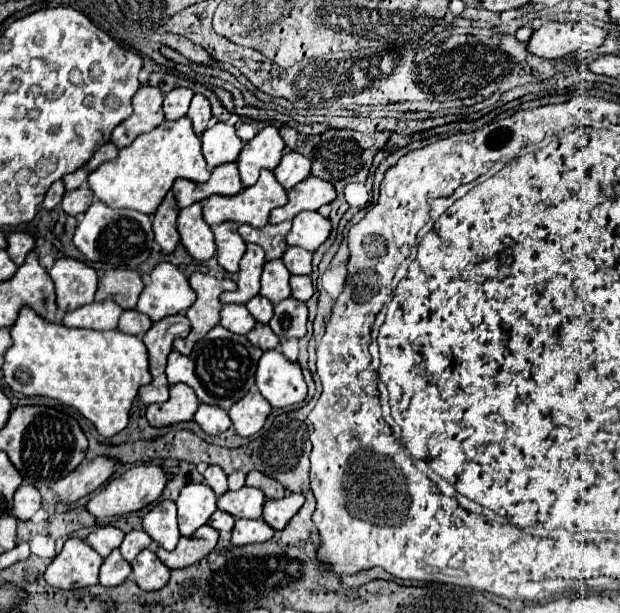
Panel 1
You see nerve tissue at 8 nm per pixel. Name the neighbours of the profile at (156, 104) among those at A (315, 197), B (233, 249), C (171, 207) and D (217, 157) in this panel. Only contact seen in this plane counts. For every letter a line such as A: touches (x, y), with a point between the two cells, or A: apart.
A: apart
B: apart
C: apart
D: apart

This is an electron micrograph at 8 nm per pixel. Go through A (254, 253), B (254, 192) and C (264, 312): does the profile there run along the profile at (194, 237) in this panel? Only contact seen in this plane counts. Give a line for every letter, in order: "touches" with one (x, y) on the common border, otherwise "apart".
A: apart
B: touches (203, 217)
C: apart

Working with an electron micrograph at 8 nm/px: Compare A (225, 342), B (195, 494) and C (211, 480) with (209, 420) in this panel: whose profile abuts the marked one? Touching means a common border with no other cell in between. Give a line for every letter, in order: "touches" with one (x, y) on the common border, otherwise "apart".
A: touches (214, 405)
B: apart
C: apart

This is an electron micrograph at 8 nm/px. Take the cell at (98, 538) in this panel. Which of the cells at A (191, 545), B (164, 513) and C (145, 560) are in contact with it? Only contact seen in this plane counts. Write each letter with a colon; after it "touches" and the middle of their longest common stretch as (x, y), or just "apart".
A: apart
B: apart
C: apart

